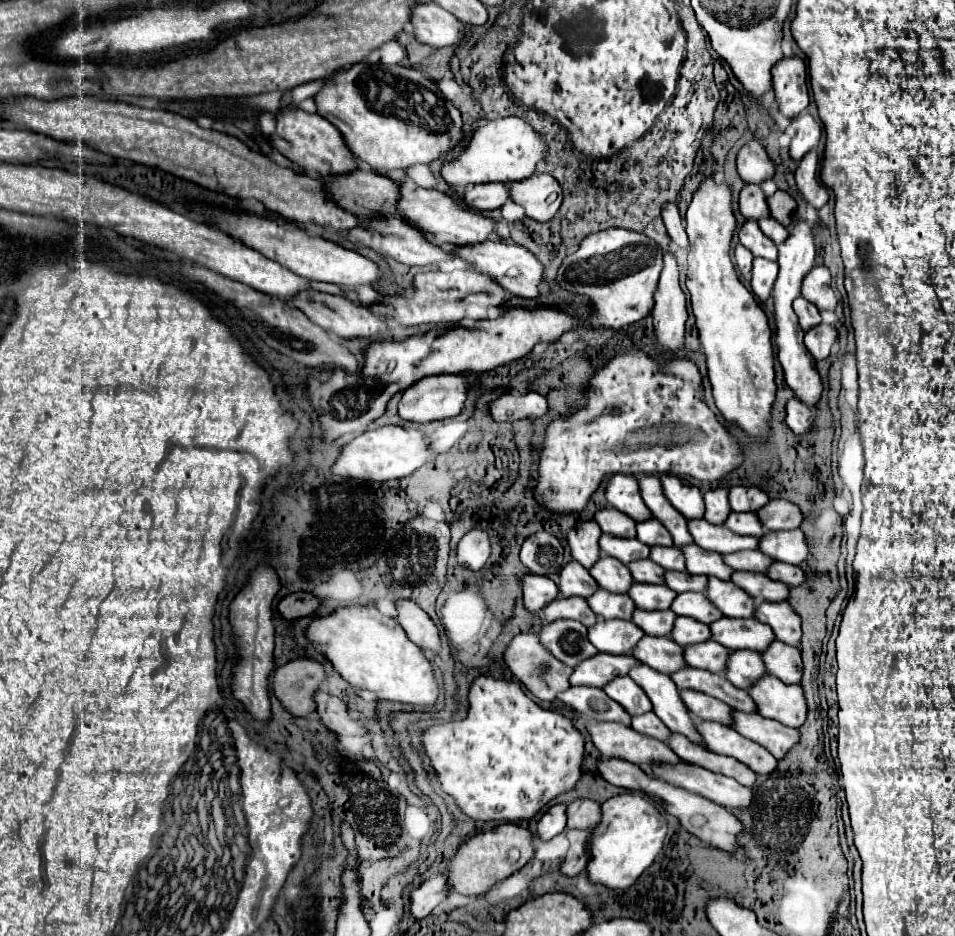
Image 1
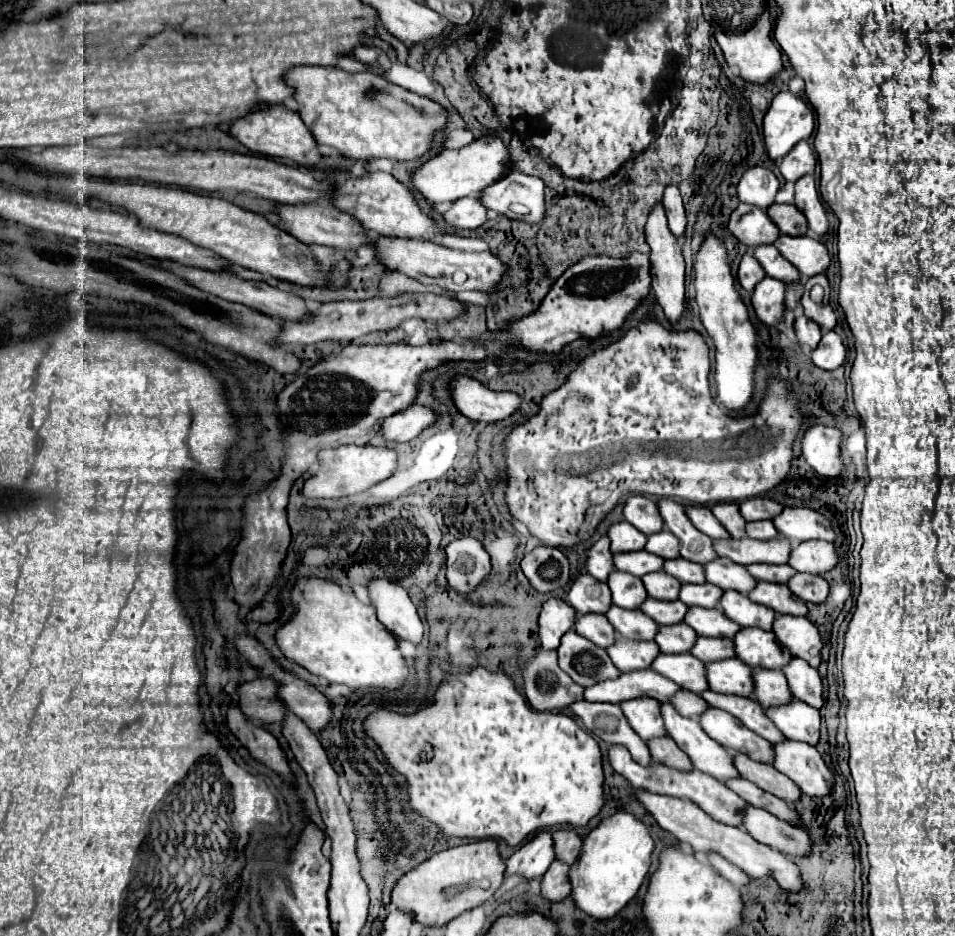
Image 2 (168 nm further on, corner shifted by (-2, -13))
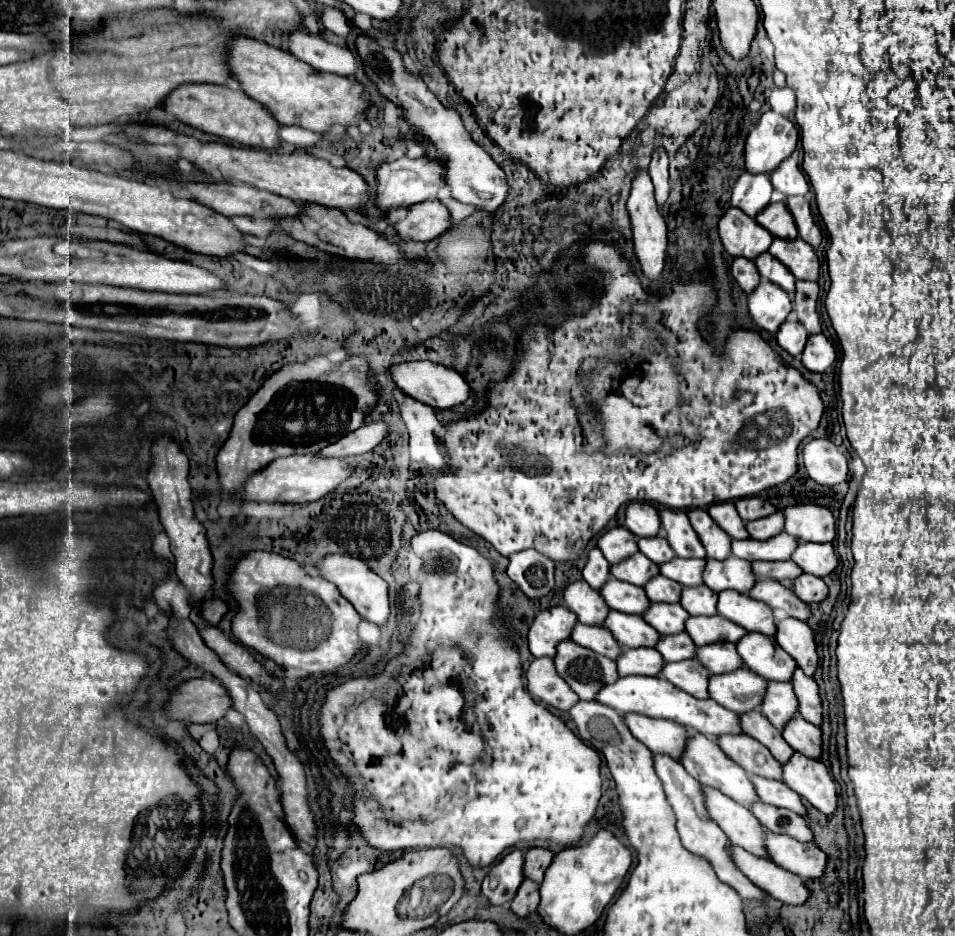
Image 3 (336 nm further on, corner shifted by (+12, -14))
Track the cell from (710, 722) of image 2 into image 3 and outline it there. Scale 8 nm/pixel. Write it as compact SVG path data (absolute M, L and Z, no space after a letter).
M726 734L720 738L718 744L728 758L732 758L736 764L740 764L748 774L756 774L762 778L782 780L782 764L774 760L770 750L746 734Z

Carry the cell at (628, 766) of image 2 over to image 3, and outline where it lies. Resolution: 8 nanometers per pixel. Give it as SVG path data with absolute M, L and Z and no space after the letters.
M704 786L704 794L710 816L720 824L720 828L726 832L734 846L740 846L754 856L770 858L764 840L766 830L748 808L736 804L732 798L708 786Z

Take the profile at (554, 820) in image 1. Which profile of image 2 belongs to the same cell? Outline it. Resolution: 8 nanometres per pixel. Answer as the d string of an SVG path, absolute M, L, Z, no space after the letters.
M540 831L534 839L526 841L506 861L506 875L522 873L526 879L542 877L554 861L554 839L550 831Z

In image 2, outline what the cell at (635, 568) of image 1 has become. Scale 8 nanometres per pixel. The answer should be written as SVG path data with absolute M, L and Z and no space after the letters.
M664 571L644 575L642 581L644 581L644 587L646 587L646 591L648 591L650 597L664 599L664 601L678 599L678 591L680 591L682 583L678 583L678 579L666 575Z

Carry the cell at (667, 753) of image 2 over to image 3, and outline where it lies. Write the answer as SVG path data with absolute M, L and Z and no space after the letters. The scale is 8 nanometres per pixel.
M656 754L654 756L654 764L656 764L656 774L660 776L662 784L664 784L664 792L666 792L666 798L676 814L676 828L678 828L678 834L682 838L682 844L684 848L688 848L690 852L694 854L700 854L704 856L712 866L714 866L714 872L718 874L718 878L722 882L726 882L728 886L732 886L744 900L746 898L762 898L766 896L764 890L760 890L756 884L752 884L740 870L738 866L734 864L732 860L732 852L728 850L730 848L730 840L728 836L720 830L720 826L710 818L706 806L704 806L704 790L702 790L702 784L698 784L686 770L680 762L672 760L670 756L664 756L664 754Z

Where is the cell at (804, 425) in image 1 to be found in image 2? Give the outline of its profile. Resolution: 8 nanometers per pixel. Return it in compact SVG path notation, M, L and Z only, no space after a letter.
M810 425L802 435L800 443L806 463L824 477L842 475L840 437L838 429L826 425Z

